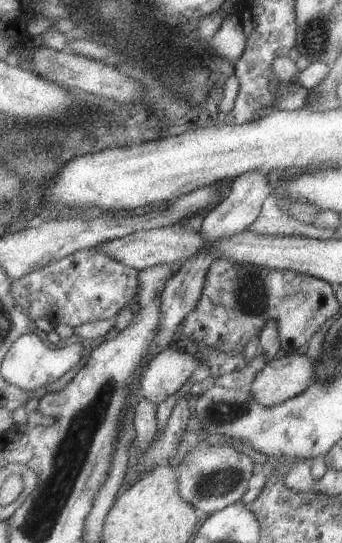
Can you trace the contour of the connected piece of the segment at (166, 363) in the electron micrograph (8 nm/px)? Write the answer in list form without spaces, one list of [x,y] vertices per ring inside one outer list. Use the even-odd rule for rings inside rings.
[[[170,345],[151,361],[143,377],[143,393],[157,404],[162,403],[180,391],[202,364],[198,355]]]

